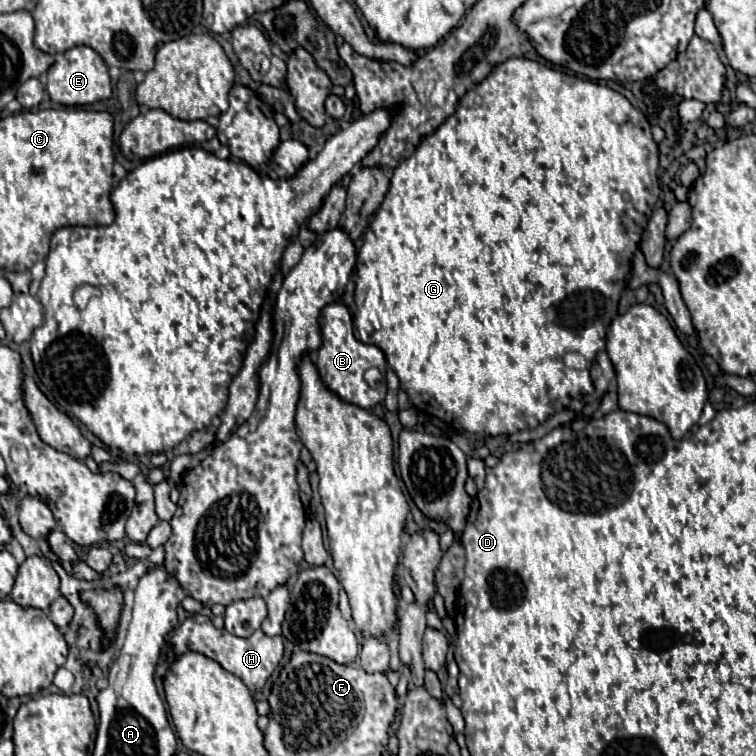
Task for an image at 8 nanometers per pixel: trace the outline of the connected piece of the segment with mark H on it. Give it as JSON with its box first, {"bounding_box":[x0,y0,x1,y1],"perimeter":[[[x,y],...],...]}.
{"bounding_box":[171,615,285,691],"perimeter":[[[191,615],[191,617],[187,617],[181,623],[181,627],[175,631],[171,643],[173,643],[175,655],[181,655],[185,651],[197,651],[197,653],[207,655],[209,659],[215,659],[223,669],[227,669],[229,673],[237,675],[249,687],[249,691],[263,689],[263,685],[269,679],[269,675],[281,663],[283,651],[285,651],[283,649],[285,639],[281,635],[267,637],[259,629],[249,639],[235,637],[229,631],[225,631],[225,629],[215,629],[215,625],[211,623],[211,619],[205,617],[205,615]]]}

